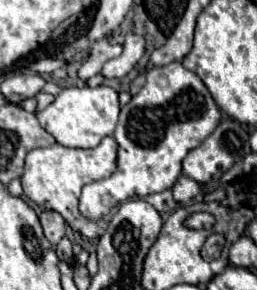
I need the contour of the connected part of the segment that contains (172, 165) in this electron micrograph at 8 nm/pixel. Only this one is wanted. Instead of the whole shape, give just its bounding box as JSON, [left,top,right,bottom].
[80,62,220,218]

